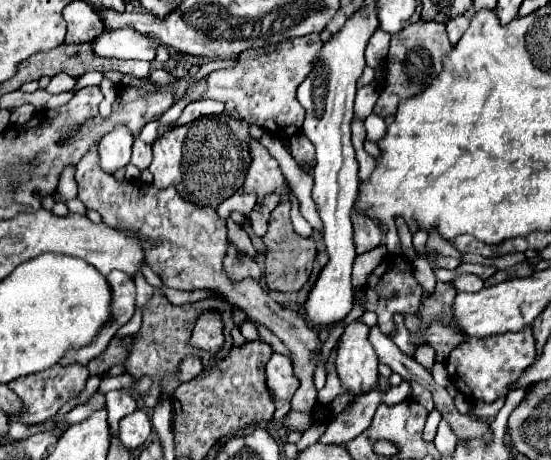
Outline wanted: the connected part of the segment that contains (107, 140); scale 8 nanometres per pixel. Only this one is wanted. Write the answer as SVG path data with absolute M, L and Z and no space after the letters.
M115 126L109 134L103 136L99 144L99 164L105 172L113 174L117 168L129 164L131 146L135 136L127 126Z

